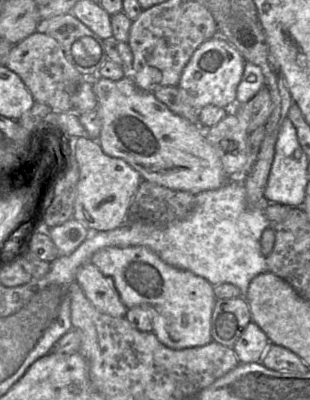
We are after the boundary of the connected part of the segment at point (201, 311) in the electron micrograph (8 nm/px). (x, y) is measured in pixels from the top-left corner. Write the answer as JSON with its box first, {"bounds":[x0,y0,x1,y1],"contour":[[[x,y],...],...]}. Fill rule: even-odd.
{"bounds":[91,246,216,350],"contour":[[[145,246],[106,247],[92,256],[91,263],[113,280],[128,309],[139,306],[147,310],[153,333],[165,346],[181,350],[212,342],[211,317],[216,297],[214,287],[205,278],[168,265]]]}

